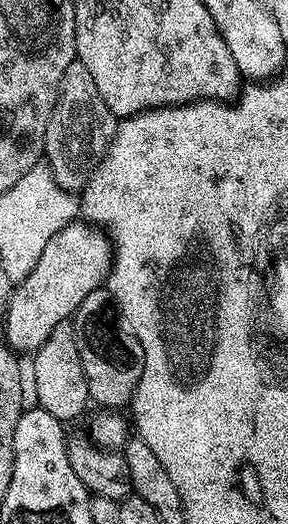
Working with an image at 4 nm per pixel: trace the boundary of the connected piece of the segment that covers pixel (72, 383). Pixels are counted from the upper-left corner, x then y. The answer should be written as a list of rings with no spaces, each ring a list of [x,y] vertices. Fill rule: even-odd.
[[[71,323],[54,326],[50,338],[42,342],[42,346],[36,349],[31,360],[30,370],[34,374],[34,379],[38,381],[38,407],[46,410],[46,414],[54,414],[54,418],[62,422],[78,419],[83,414],[84,407],[89,407],[90,401],[86,374],[82,370],[82,358],[78,358],[76,332],[72,329]]]

